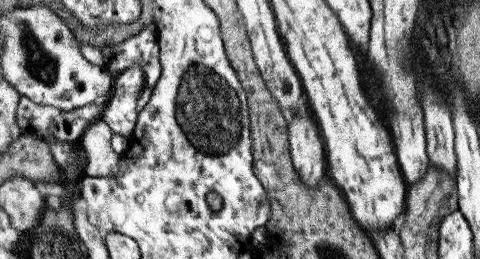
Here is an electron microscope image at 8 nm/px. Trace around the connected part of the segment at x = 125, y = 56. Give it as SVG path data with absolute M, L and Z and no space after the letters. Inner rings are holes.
M151 24L147 26L139 36L127 38L123 44L115 46L113 52L109 46L99 48L103 54L103 68L115 74L121 74L129 66L141 62L143 74L145 74L145 84L149 88L155 88L159 76L161 76L161 62L159 62L159 44L157 44L157 26ZM159 66L159 72L157 72Z

